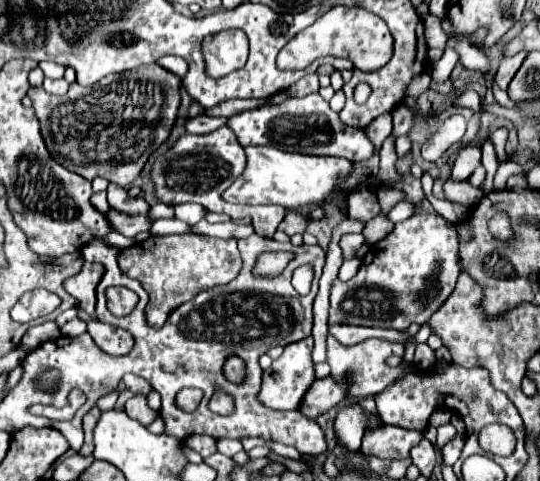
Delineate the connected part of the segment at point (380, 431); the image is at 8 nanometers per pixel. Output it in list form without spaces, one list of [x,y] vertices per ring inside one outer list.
[[[380,425],[374,429],[366,429],[360,451],[370,457],[380,459],[406,459],[410,457],[410,449],[422,439],[422,433],[402,429],[396,425]]]

